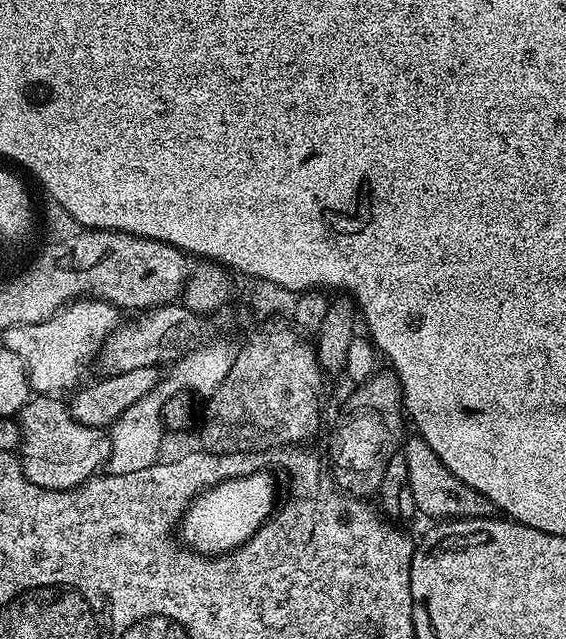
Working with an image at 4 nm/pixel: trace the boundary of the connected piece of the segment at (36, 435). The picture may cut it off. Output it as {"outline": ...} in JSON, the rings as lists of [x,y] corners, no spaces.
{"outline":[[[54,395],[35,396],[16,418],[22,429],[22,474],[41,489],[75,489],[99,472],[110,460],[110,438],[96,427],[84,427],[70,413],[65,400]]]}

